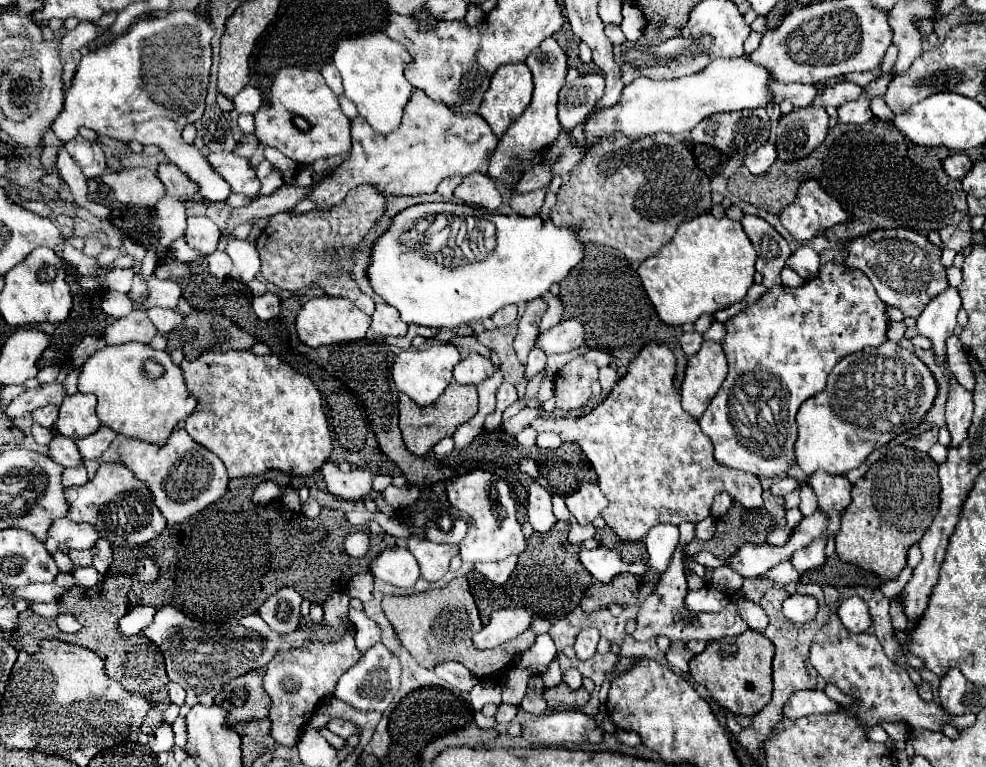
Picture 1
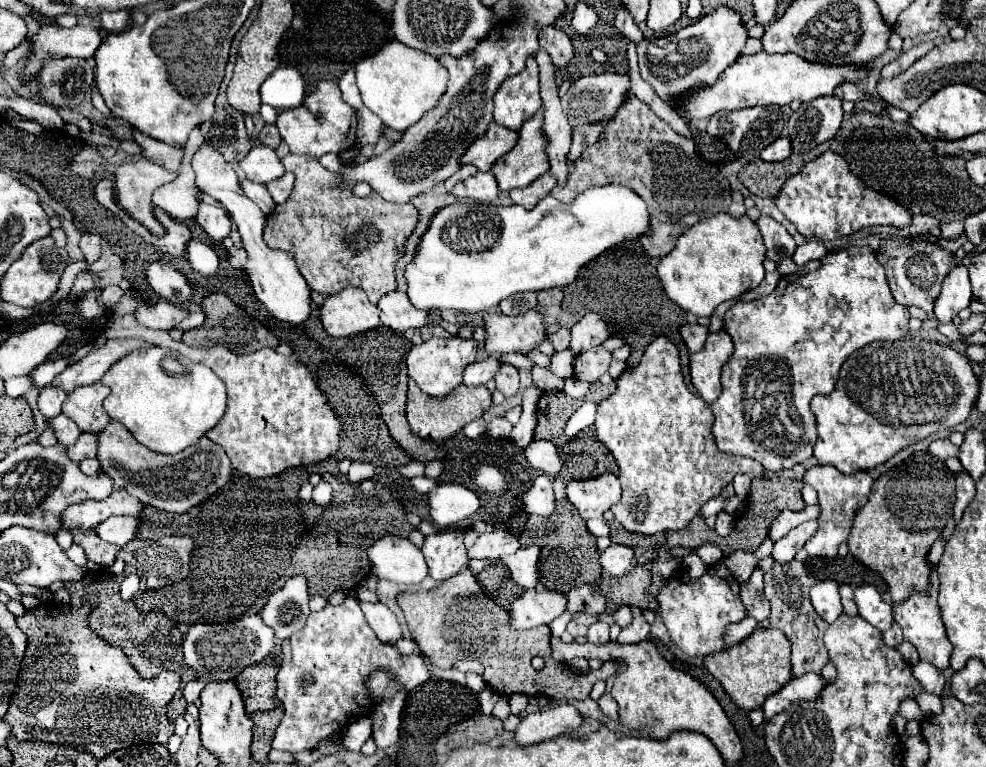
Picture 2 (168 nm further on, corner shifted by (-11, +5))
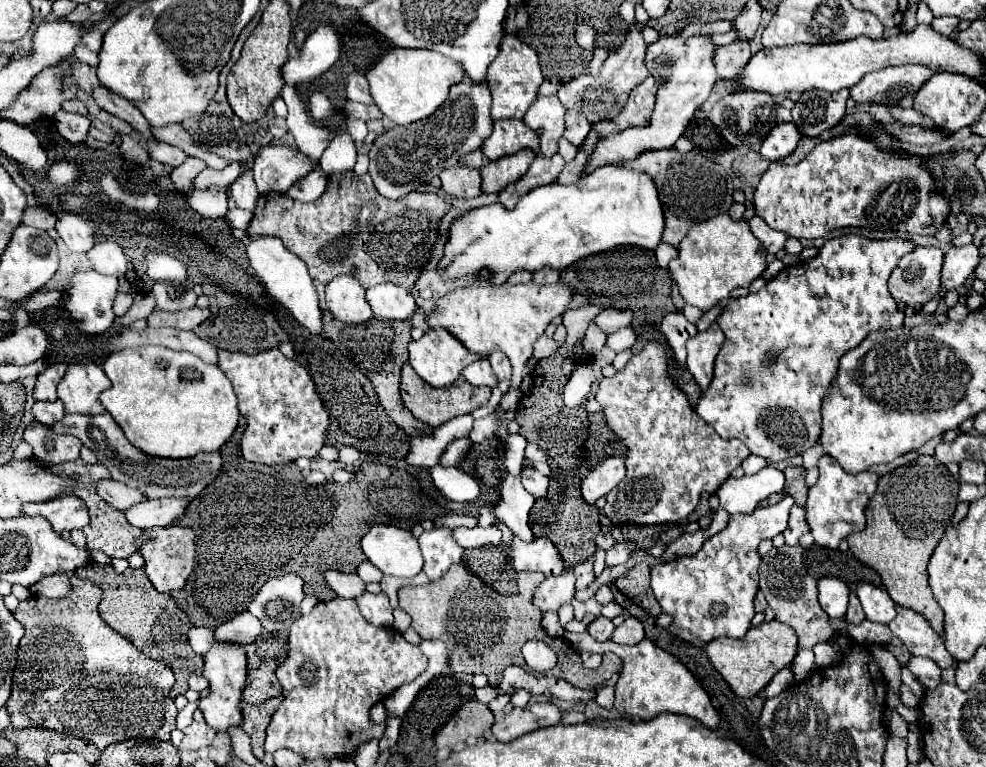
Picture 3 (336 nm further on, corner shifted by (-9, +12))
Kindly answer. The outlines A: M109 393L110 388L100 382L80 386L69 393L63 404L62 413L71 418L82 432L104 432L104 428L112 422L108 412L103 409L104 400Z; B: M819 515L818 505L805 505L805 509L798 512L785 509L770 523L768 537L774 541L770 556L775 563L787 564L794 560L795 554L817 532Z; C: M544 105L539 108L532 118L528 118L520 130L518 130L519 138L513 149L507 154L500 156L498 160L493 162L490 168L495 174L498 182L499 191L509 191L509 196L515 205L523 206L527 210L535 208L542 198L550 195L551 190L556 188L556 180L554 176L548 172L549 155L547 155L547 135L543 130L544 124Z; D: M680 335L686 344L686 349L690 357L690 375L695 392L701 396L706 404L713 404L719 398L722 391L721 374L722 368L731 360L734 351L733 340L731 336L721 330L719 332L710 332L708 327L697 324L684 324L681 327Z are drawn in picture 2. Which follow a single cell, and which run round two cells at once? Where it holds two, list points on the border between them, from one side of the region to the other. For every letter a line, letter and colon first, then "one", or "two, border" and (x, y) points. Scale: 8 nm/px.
A: one
B: two, border (817, 519), (809, 519), (796, 525), (785, 535), (774, 541)
C: two, border (547, 172), (545, 171), (526, 185), (515, 187), (509, 191)
D: two, border (710, 332), (706, 336), (703, 345), (697, 351), (689, 354)

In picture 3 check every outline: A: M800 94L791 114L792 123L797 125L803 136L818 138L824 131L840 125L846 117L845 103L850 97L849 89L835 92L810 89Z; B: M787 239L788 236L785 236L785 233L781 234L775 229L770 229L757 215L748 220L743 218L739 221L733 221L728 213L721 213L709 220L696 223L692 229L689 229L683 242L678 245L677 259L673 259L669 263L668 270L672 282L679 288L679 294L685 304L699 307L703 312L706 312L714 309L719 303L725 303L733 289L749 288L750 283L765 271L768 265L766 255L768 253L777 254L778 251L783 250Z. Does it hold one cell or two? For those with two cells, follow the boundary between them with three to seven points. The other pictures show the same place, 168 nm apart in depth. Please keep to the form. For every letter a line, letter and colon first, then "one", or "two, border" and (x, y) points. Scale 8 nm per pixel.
A: one
B: two, border (748, 220), (749, 231), (761, 243), (761, 246), (767, 253)

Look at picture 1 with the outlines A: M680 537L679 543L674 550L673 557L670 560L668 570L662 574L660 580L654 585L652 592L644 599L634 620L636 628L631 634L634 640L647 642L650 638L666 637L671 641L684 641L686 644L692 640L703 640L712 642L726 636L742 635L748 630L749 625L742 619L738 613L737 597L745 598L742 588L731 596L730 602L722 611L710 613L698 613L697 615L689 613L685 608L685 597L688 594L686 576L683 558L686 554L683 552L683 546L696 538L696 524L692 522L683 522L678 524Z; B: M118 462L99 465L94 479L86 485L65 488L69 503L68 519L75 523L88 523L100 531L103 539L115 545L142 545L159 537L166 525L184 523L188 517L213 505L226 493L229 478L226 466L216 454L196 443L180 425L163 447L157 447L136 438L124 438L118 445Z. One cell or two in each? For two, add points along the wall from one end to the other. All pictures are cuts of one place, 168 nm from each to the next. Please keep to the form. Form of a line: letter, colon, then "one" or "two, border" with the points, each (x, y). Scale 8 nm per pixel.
A: one
B: two, border (118, 463), (123, 464), (146, 486), (155, 506), (167, 524)

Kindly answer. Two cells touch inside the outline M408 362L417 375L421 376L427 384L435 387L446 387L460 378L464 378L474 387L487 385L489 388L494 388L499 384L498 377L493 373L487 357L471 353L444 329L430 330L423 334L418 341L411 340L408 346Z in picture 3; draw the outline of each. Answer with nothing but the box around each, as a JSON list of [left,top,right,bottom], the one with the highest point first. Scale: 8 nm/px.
[[408,329,482,387],[462,357,499,388]]

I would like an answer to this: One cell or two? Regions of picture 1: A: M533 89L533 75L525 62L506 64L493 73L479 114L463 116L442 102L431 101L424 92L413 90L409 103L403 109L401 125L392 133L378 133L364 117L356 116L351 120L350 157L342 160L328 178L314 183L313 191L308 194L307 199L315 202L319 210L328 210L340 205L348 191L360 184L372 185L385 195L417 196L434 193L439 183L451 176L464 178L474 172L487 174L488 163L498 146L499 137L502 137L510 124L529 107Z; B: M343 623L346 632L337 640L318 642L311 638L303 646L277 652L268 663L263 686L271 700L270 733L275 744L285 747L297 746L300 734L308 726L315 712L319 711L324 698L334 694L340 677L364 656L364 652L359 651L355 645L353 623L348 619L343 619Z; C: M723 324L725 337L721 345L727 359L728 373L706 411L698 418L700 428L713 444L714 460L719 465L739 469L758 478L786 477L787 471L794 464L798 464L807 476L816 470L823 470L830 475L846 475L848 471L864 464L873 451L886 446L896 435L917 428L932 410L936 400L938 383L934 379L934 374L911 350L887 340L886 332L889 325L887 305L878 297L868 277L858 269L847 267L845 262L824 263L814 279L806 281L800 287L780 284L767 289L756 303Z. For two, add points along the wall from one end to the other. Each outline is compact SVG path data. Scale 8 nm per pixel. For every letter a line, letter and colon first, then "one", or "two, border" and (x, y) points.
A: two, border (478, 114), (488, 125), (498, 137)
B: one
C: two, border (886, 340), (846, 354), (827, 375), (825, 387), (797, 409), (793, 447), (796, 463)

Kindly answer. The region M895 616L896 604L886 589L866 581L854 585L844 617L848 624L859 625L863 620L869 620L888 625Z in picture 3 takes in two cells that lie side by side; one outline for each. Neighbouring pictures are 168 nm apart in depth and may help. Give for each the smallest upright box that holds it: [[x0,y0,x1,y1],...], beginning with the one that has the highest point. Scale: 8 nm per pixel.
[[853,582,896,625],[845,591,866,625]]

